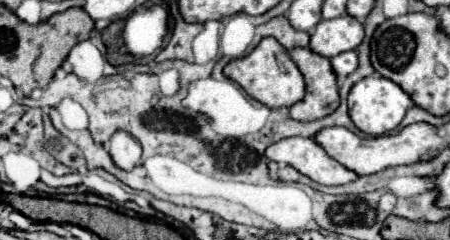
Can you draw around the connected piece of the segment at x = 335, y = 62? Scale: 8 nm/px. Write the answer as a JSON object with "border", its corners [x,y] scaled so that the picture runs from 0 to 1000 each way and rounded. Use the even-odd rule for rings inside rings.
{"border":[[[789,213],[753,221],[749,238],[736,246],[736,288],[740,288],[744,313],[753,313],[753,321],[767,321],[767,313],[784,304],[784,288],[793,288],[793,221],[789,221]]]}

